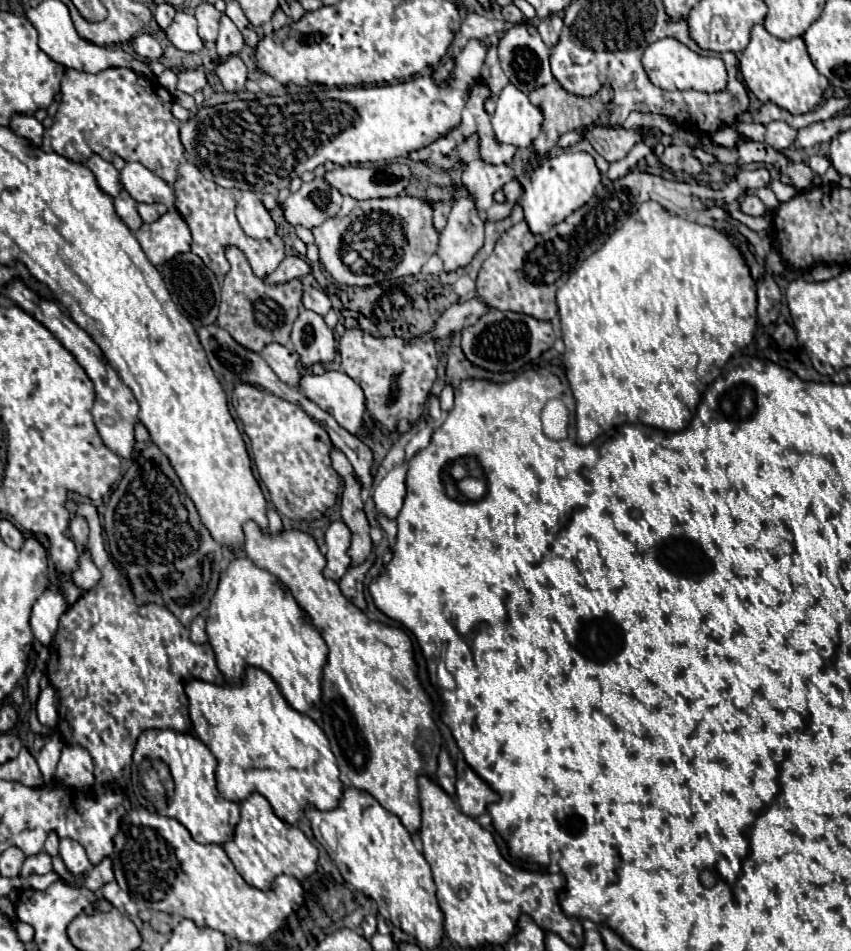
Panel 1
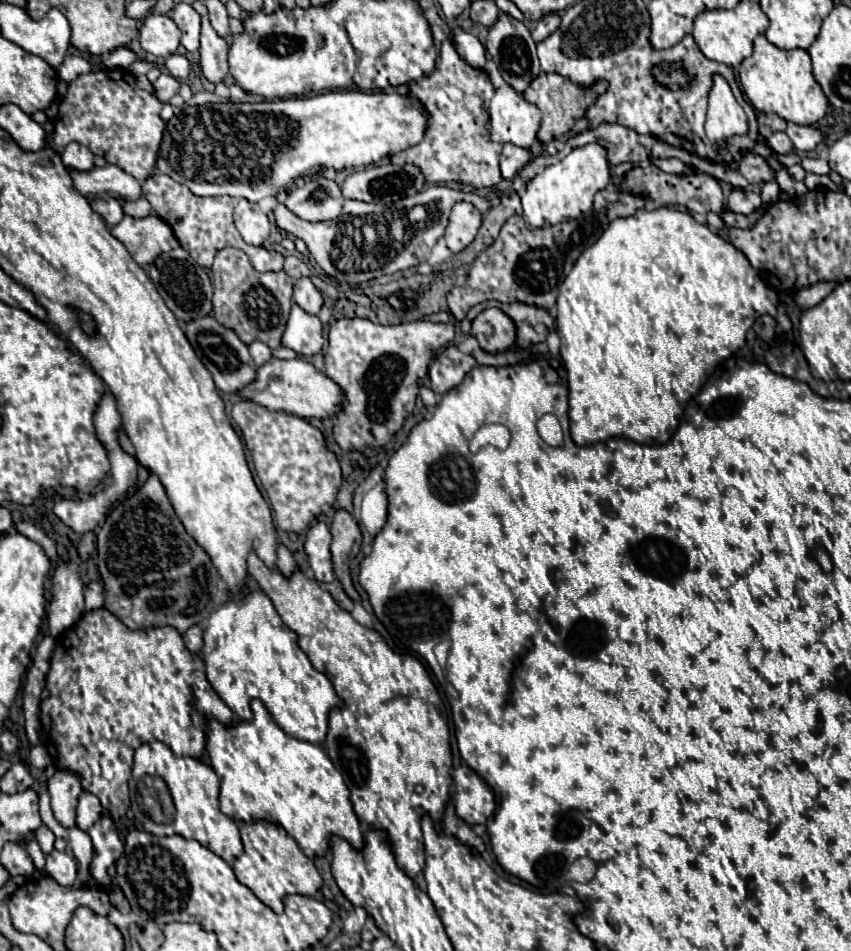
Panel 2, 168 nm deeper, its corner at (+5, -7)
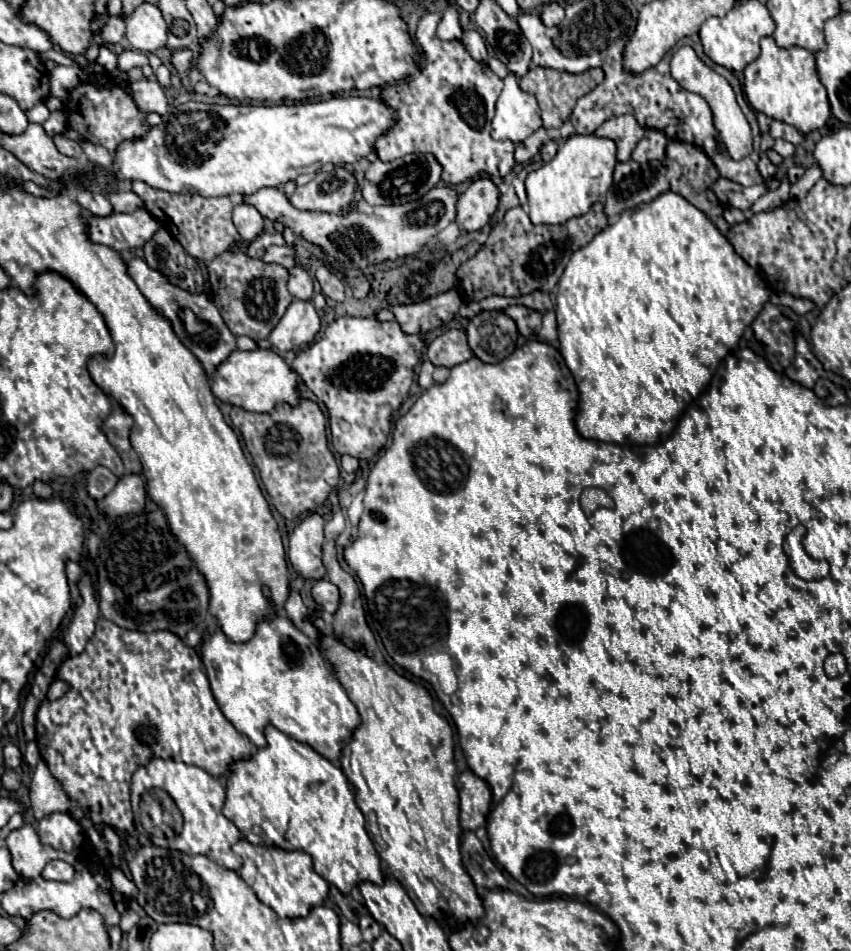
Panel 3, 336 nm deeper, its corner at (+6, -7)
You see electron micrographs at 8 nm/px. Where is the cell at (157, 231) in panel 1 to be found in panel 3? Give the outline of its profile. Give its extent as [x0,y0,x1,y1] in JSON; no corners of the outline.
[88,208,160,256]

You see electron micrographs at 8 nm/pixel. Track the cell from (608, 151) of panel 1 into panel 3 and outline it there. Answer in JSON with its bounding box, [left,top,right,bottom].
[594,114,644,162]

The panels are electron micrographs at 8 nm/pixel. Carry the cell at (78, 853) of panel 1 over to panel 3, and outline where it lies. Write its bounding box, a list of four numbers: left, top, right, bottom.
[42,860,74,882]

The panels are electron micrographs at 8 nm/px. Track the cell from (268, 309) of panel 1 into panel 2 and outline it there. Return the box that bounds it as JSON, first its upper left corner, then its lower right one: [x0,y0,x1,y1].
[211,248,293,350]

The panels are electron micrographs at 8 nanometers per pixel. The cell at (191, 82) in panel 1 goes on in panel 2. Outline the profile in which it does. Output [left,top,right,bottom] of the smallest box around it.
[153,74,179,104]

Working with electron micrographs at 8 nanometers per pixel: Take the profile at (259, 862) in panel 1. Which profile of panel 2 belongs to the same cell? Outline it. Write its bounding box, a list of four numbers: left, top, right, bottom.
[233,822,323,912]

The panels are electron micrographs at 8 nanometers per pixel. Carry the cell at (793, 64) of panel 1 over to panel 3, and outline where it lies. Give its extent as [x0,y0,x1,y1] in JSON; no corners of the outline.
[744,36,830,134]

